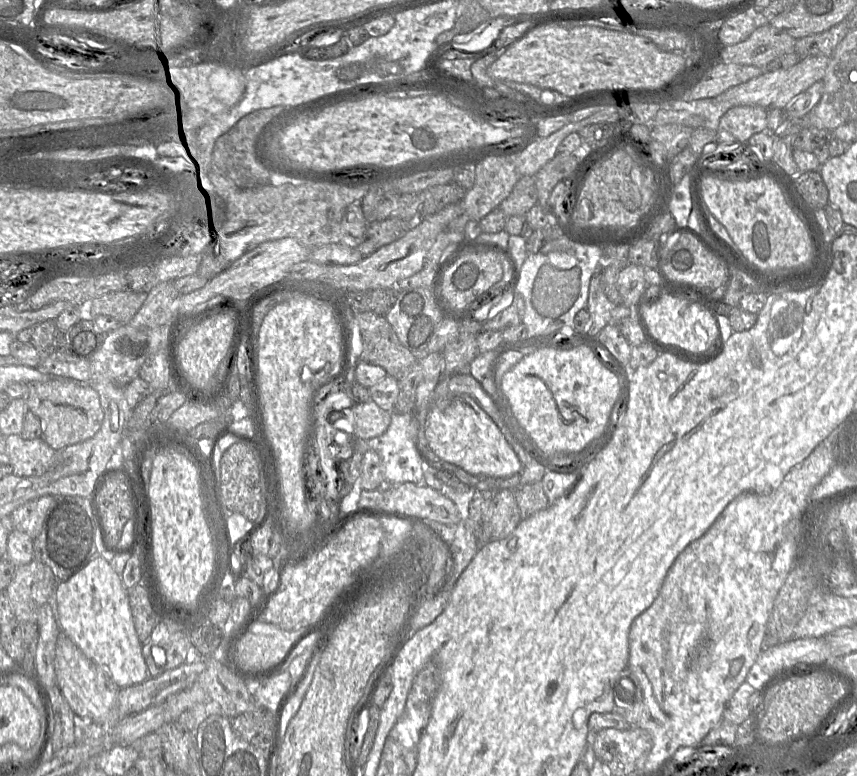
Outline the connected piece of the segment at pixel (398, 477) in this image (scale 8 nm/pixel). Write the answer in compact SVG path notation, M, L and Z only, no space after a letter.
M392 412L388 429L380 436L367 440L368 447L375 450L382 458L386 485L405 482L423 484L425 479L425 456L417 443L419 422L413 413Z

